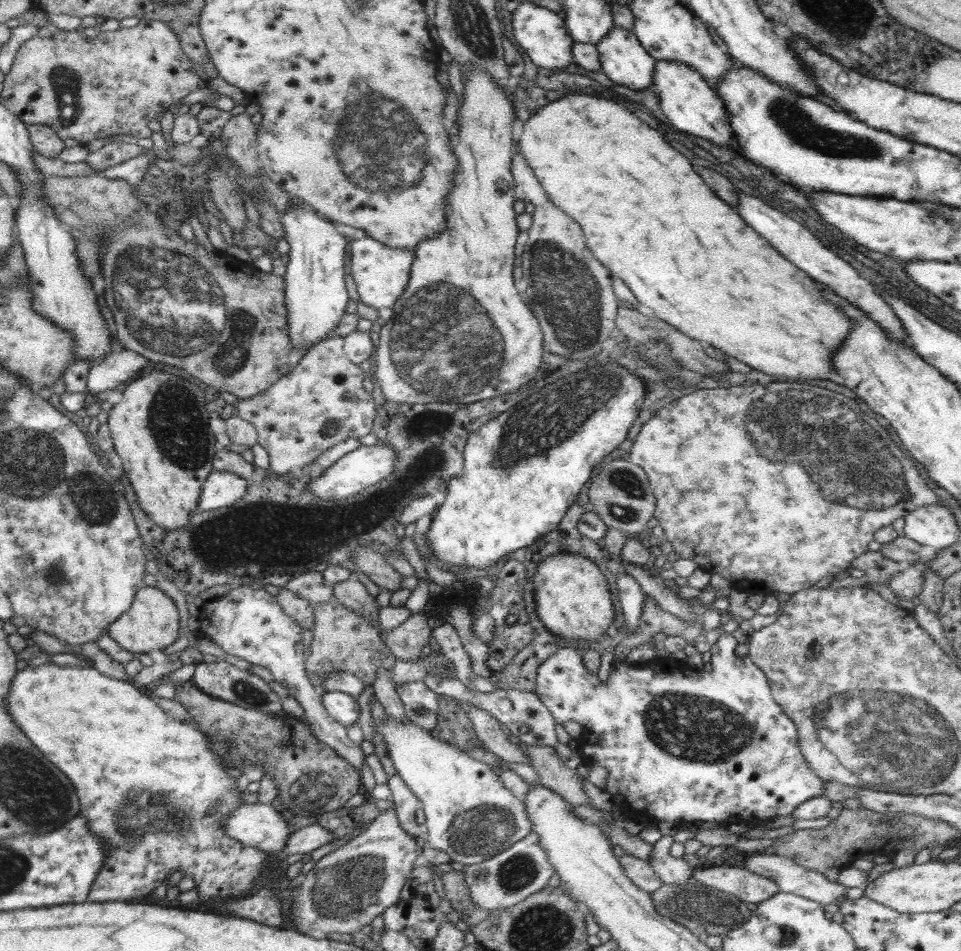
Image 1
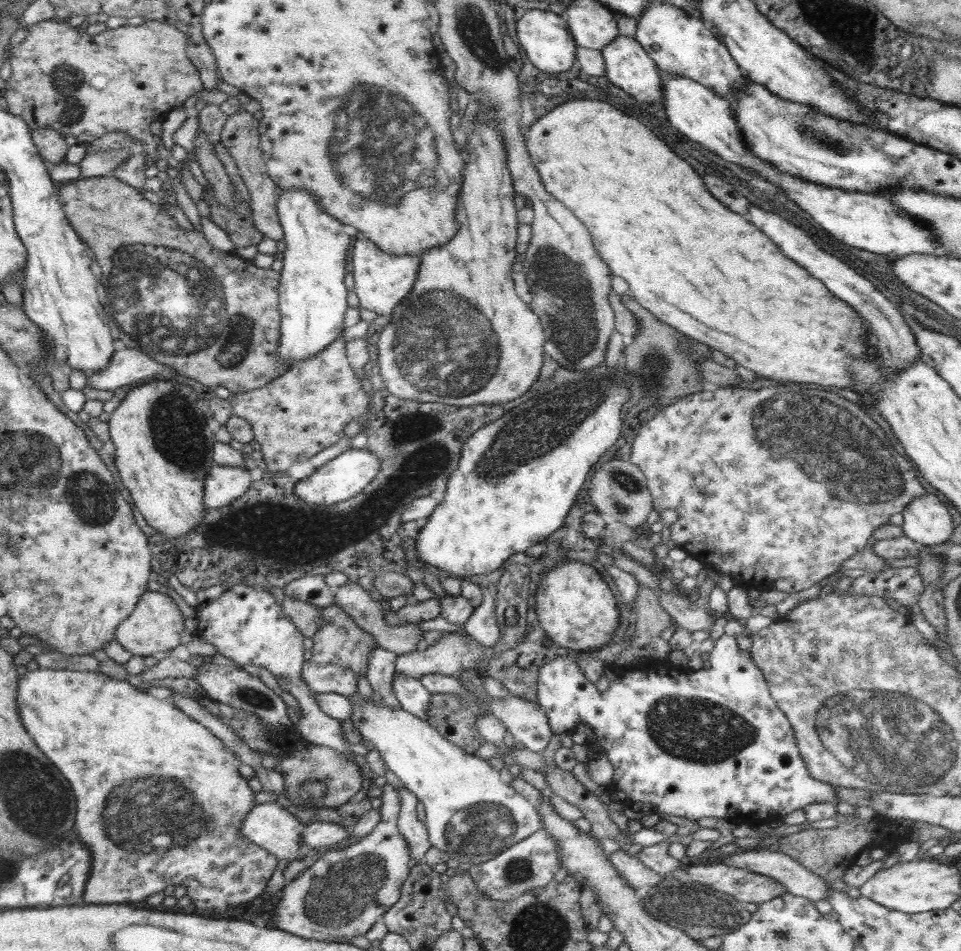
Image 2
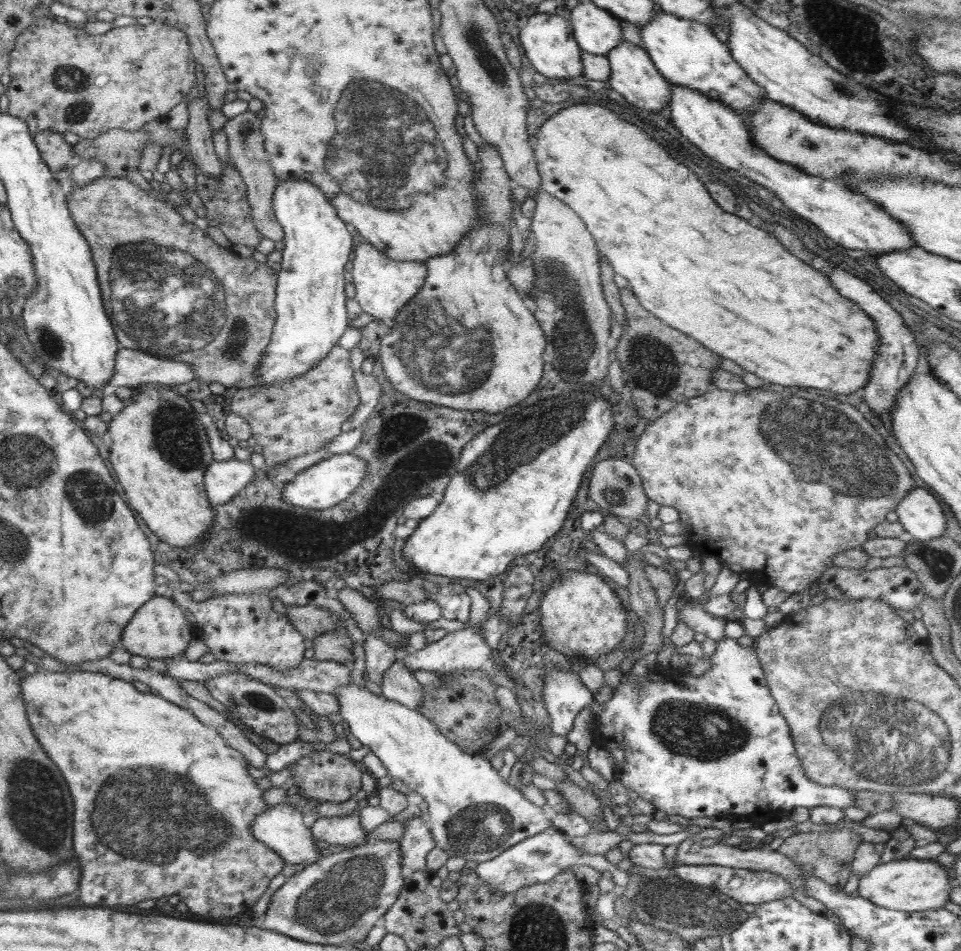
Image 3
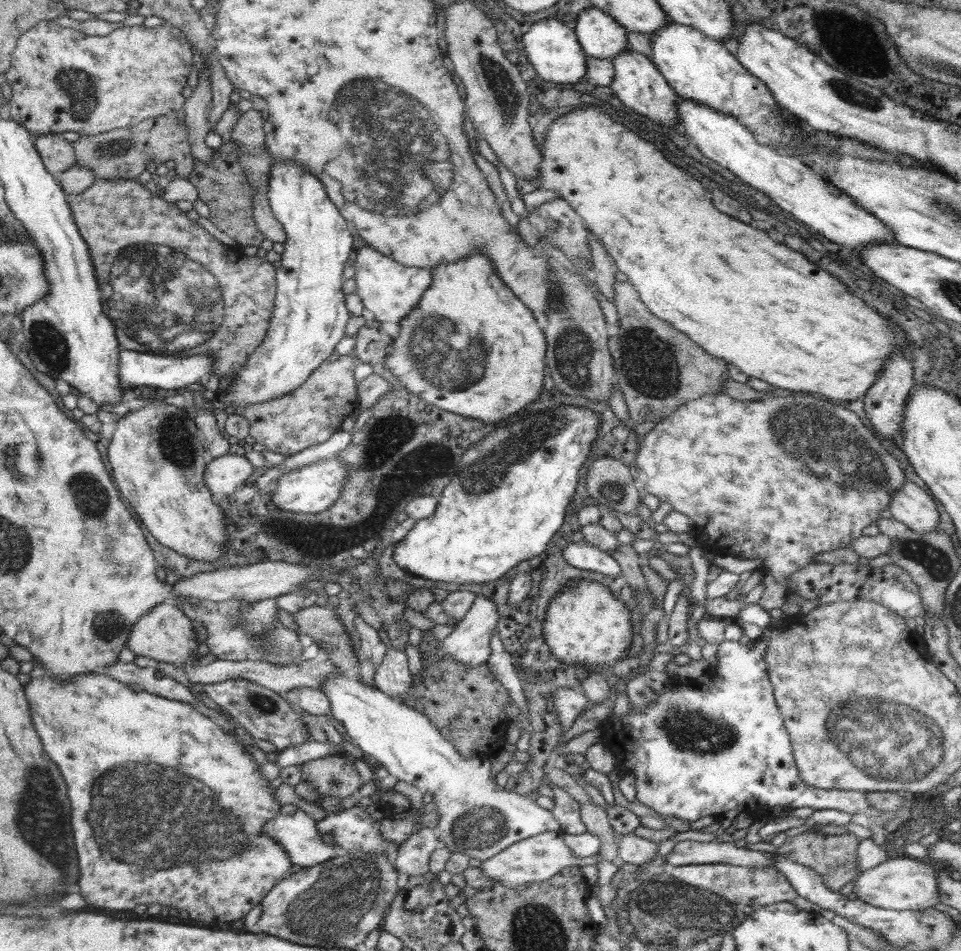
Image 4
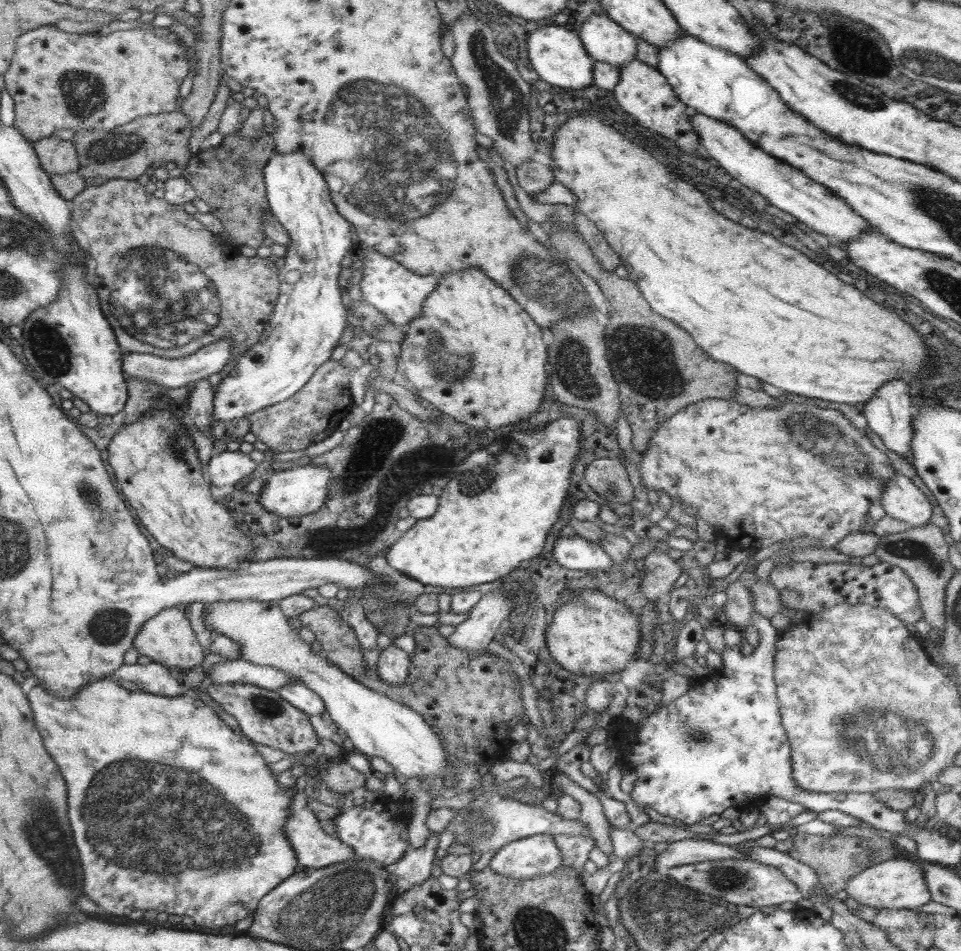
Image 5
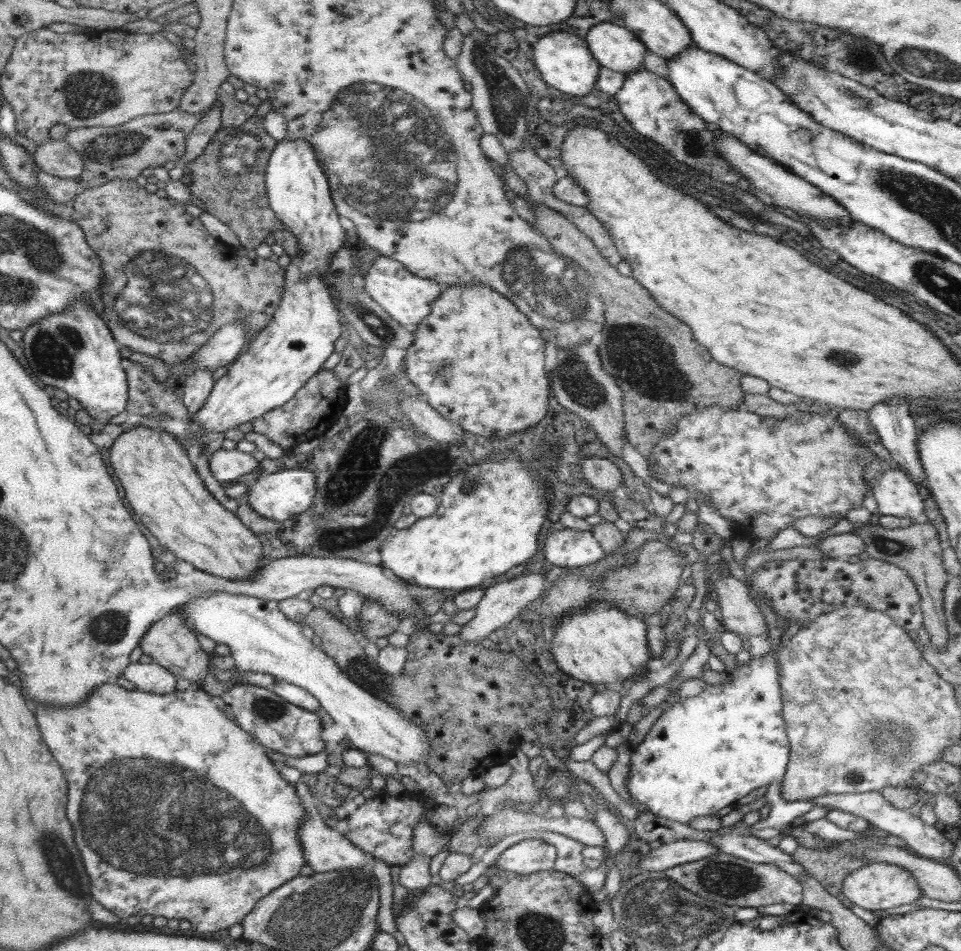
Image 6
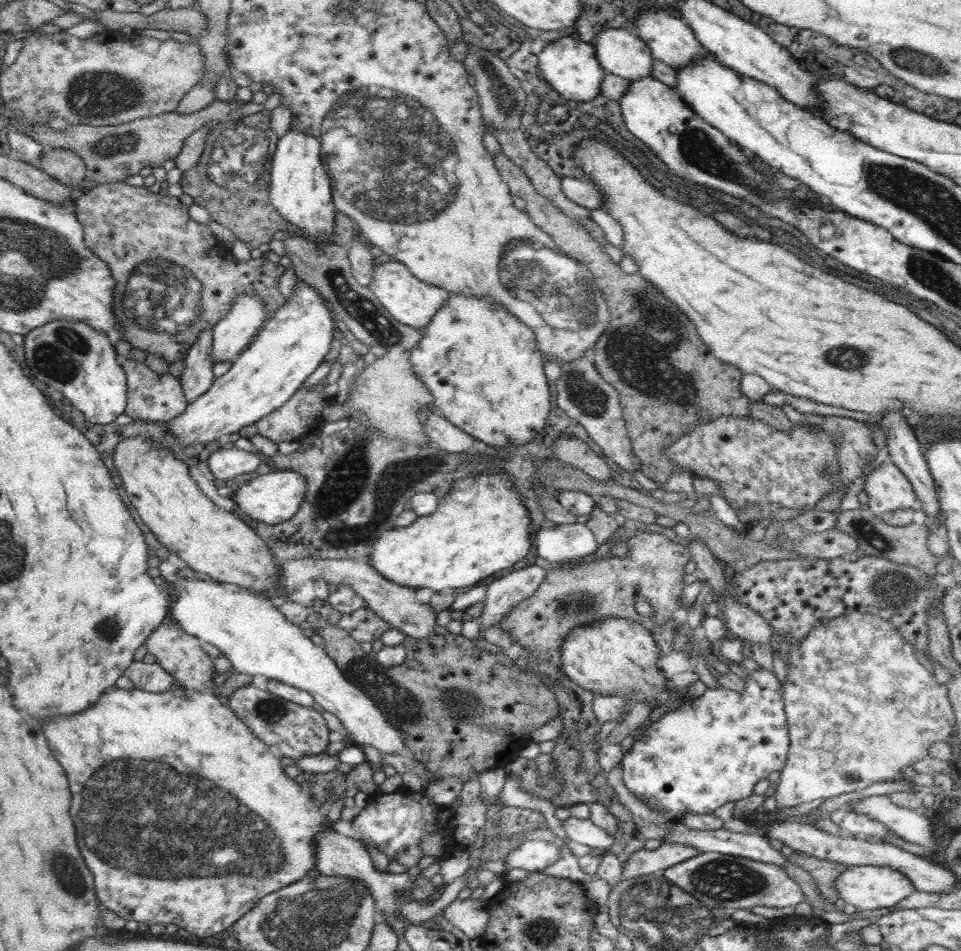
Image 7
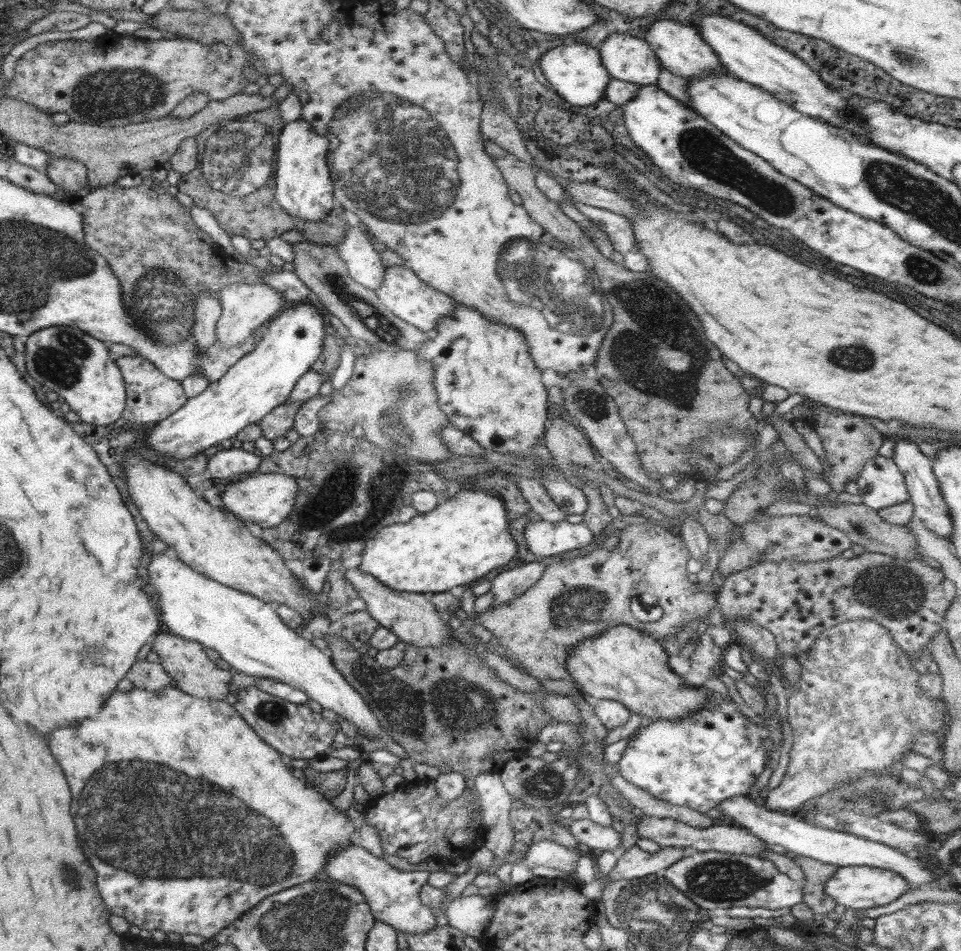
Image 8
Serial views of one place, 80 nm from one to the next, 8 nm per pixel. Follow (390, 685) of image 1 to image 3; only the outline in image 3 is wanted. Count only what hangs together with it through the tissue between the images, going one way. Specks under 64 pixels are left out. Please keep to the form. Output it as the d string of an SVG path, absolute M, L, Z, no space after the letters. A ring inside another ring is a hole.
M366 633L366 639L363 643L365 652L365 672L368 678L381 686L383 674L393 662L398 659L398 652L389 645L382 637L376 636L374 633Z

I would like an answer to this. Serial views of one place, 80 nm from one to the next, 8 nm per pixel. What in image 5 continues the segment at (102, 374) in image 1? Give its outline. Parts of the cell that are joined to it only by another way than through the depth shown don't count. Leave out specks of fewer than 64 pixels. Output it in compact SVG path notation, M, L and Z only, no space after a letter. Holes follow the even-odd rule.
M224 337L199 348L188 356L176 359L162 358L154 356L154 354L130 352L128 355L124 355L122 368L126 376L130 375L131 377L154 383L161 391L170 388L180 388L180 386L190 389L197 380L207 379L211 374L216 374L216 372L222 373L224 368L230 367L232 351L233 340Z

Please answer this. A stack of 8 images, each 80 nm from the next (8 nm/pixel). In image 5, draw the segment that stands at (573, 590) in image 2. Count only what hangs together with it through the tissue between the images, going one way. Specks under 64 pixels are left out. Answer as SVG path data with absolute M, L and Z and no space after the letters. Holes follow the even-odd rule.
M587 588L579 594L569 595L568 600L559 604L546 633L546 644L552 660L555 660L562 668L574 674L604 679L602 677L604 674L621 672L629 662L637 659L640 635L641 622L630 607L606 596L601 590Z

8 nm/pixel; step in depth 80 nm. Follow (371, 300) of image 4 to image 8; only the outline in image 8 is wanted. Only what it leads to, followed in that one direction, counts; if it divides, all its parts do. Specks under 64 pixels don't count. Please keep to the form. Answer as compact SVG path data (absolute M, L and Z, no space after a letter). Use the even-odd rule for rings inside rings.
M386 266L382 286L375 293L390 312L429 335L434 334L437 323L443 316L455 311L455 302L447 294L422 282L407 266Z

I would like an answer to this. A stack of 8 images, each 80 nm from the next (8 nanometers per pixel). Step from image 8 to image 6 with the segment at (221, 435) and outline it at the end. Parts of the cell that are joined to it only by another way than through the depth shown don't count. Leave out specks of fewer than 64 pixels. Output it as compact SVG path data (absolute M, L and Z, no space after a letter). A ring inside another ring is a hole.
M283 139L278 142L267 162L265 187L271 210L280 222L287 226L287 230L298 239L301 252L292 256L288 267L284 268L285 283L282 298L280 306L272 315L272 320L266 328L254 336L244 351L228 366L226 374L214 383L210 396L202 408L191 416L192 421L198 423L200 430L203 431L225 433L236 429L240 424L253 422L272 409L282 407L311 376L322 369L322 364L335 351L335 342L344 331L342 326L344 320L339 315L331 295L331 286L325 282L323 274L327 271L331 258L347 242L346 232L349 224L336 212L335 204L331 199L330 183L317 160L311 142L306 139Z

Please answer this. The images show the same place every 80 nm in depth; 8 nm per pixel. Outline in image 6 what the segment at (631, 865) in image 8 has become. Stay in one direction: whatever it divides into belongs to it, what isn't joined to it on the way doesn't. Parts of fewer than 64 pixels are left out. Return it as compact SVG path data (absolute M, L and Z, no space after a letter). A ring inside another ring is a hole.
M675 840L661 844L639 860L642 873L663 872L667 868L715 855L719 848L711 841Z

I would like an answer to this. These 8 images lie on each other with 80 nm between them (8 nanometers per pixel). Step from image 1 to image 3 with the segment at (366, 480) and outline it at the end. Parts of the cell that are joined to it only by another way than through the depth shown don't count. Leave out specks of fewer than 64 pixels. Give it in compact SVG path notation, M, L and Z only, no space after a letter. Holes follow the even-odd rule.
M350 452L330 455L327 459L305 468L294 480L287 482L281 492L281 500L292 506L302 506L306 510L330 508L330 506L346 500L360 486L364 476L368 476L367 464L366 461Z

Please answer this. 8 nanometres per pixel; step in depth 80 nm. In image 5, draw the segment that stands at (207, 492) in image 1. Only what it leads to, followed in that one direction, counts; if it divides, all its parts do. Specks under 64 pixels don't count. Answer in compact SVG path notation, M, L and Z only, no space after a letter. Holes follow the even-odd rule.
M220 452L212 455L208 462L207 481L219 489L229 493L240 486L242 478L252 474L258 465L248 454L238 452Z

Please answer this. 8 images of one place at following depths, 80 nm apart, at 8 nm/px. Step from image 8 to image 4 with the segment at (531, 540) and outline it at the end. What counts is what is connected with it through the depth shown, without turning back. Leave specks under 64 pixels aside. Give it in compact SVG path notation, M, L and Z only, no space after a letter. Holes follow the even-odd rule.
M570 542L564 548L562 555L564 555L564 561L574 566L574 569L592 570L614 578L622 575L618 562L608 553L594 546Z

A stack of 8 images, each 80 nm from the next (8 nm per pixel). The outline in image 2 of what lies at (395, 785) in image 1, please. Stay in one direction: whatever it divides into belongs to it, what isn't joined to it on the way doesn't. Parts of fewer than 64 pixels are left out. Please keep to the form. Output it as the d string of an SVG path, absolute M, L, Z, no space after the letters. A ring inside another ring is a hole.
M396 786L395 789L401 798L396 820L398 832L406 839L411 858L417 860L417 864L419 864L423 862L426 851L432 847L426 825L416 815L416 806L418 806L419 800L404 786Z

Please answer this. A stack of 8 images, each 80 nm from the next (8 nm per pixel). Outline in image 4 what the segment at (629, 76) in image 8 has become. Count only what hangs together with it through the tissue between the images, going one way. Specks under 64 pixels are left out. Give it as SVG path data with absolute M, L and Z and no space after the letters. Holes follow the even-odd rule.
M595 7L576 17L575 33L588 57L612 61L627 48L627 30Z

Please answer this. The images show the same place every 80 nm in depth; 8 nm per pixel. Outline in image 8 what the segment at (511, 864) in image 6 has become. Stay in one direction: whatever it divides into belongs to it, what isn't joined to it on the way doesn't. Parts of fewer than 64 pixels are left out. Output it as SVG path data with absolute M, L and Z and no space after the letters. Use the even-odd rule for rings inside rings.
M539 840L531 844L521 864L528 868L548 866L562 872L575 872L580 853L571 851L555 840Z

